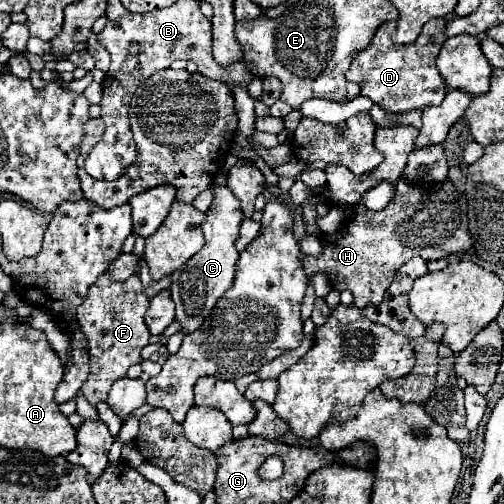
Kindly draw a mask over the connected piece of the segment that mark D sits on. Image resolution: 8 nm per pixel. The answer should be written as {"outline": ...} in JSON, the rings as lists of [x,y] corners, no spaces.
{"outline":[[[432,19],[424,25],[416,43],[396,45],[392,41],[396,23],[394,21],[382,23],[376,29],[370,45],[354,57],[346,73],[346,79],[358,83],[362,89],[360,95],[372,99],[376,105],[380,105],[388,113],[404,113],[404,111],[422,109],[428,105],[440,105],[446,95],[446,83],[442,75],[438,73],[434,59],[438,57],[438,51],[446,39],[444,27],[446,27],[446,19]]]}

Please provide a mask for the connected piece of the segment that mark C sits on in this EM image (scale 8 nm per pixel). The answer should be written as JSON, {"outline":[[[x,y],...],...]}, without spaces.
{"outline":[[[214,185],[212,187],[212,205],[206,211],[206,219],[200,225],[204,233],[204,247],[188,259],[188,263],[172,273],[172,299],[176,303],[176,319],[182,323],[184,333],[196,331],[204,317],[212,311],[216,301],[224,295],[224,291],[232,285],[234,273],[236,273],[236,261],[238,261],[238,251],[236,251],[236,239],[238,239],[238,227],[240,221],[244,219],[240,201],[236,195],[226,187],[226,185]]]}

